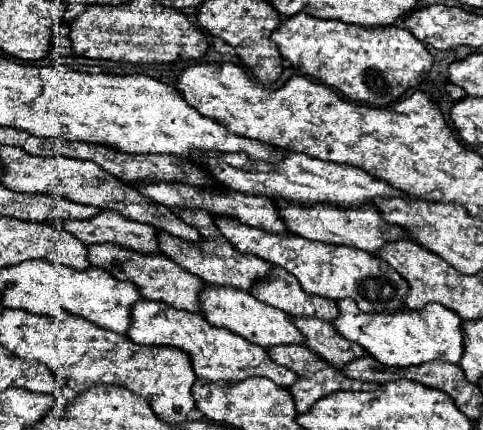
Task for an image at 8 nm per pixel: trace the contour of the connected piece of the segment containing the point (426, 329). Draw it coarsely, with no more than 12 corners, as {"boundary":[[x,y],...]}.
{"boundary":[[339,300],[339,334],[385,366],[459,364],[463,318],[429,304],[399,316]]}

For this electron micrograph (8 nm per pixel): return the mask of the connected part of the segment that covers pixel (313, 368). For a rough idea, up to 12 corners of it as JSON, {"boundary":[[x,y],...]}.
{"boundary":[[307,346],[269,348],[273,362],[299,374],[289,390],[301,414],[339,390],[383,384],[343,376]]}

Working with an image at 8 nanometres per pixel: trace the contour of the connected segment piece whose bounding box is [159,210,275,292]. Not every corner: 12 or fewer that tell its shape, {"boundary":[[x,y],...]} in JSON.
{"boundary":[[175,210],[203,242],[159,232],[173,262],[213,286],[251,292],[275,266],[235,250],[207,210]]}

